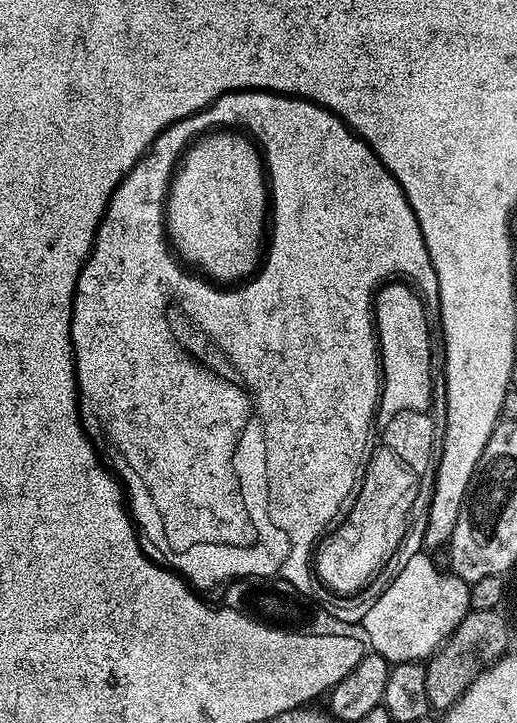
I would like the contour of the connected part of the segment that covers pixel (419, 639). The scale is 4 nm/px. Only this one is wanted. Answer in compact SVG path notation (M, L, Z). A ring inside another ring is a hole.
M428 554L411 556L406 563L399 565L398 571L400 573L389 579L384 591L362 612L364 615L362 627L371 651L377 652L378 655L386 658L392 664L401 664L407 660L427 661L432 653L451 636L452 631L460 625L462 618L466 618L466 614L472 608L468 593L470 587L468 581L448 570L439 572L435 562L424 555Z

